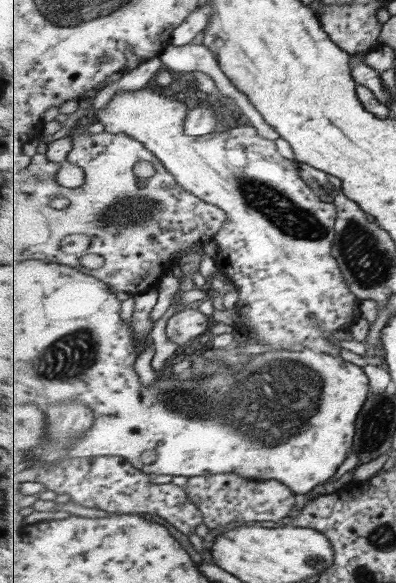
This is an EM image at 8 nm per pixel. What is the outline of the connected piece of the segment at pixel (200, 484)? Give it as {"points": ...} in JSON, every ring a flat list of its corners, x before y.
{"points":[[237,472,191,477,183,489,202,510,204,525,214,533,229,527,231,523,278,522,290,515,295,505,295,495,287,485,281,481,251,481,247,478]]}

